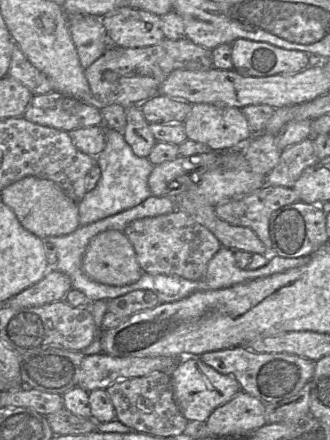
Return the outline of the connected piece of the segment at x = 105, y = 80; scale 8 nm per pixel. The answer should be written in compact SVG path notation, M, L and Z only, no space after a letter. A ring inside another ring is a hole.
M187 37L178 40L165 38L156 45L141 48L110 45L100 58L85 69L93 96L93 103L88 104L100 110L112 104L138 106L159 93L161 84L172 71L201 71L212 67L212 51L193 43Z

